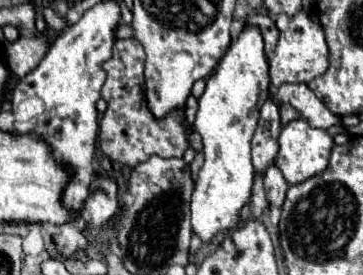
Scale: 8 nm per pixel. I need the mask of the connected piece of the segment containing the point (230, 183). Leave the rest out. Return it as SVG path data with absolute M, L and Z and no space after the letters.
M245 27L239 39L231 43L229 51L223 55L215 73L207 79L205 93L199 97L199 111L195 115L195 131L201 135L205 163L199 171L193 199L191 199L191 225L193 233L201 241L211 241L221 231L233 231L239 227L239 211L251 201L253 187L253 163L251 163L251 137L257 127L259 109L269 97L269 67L263 53L263 37L257 27Z

